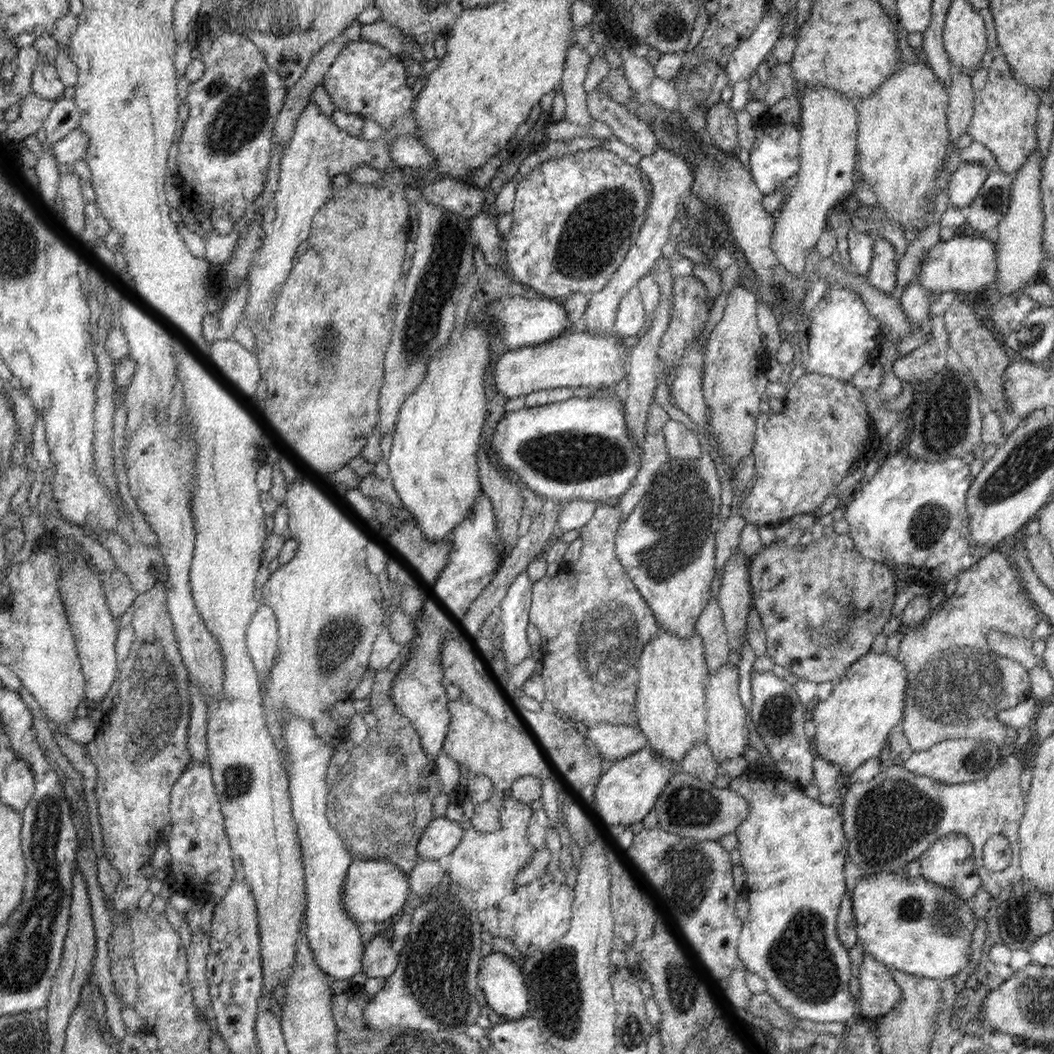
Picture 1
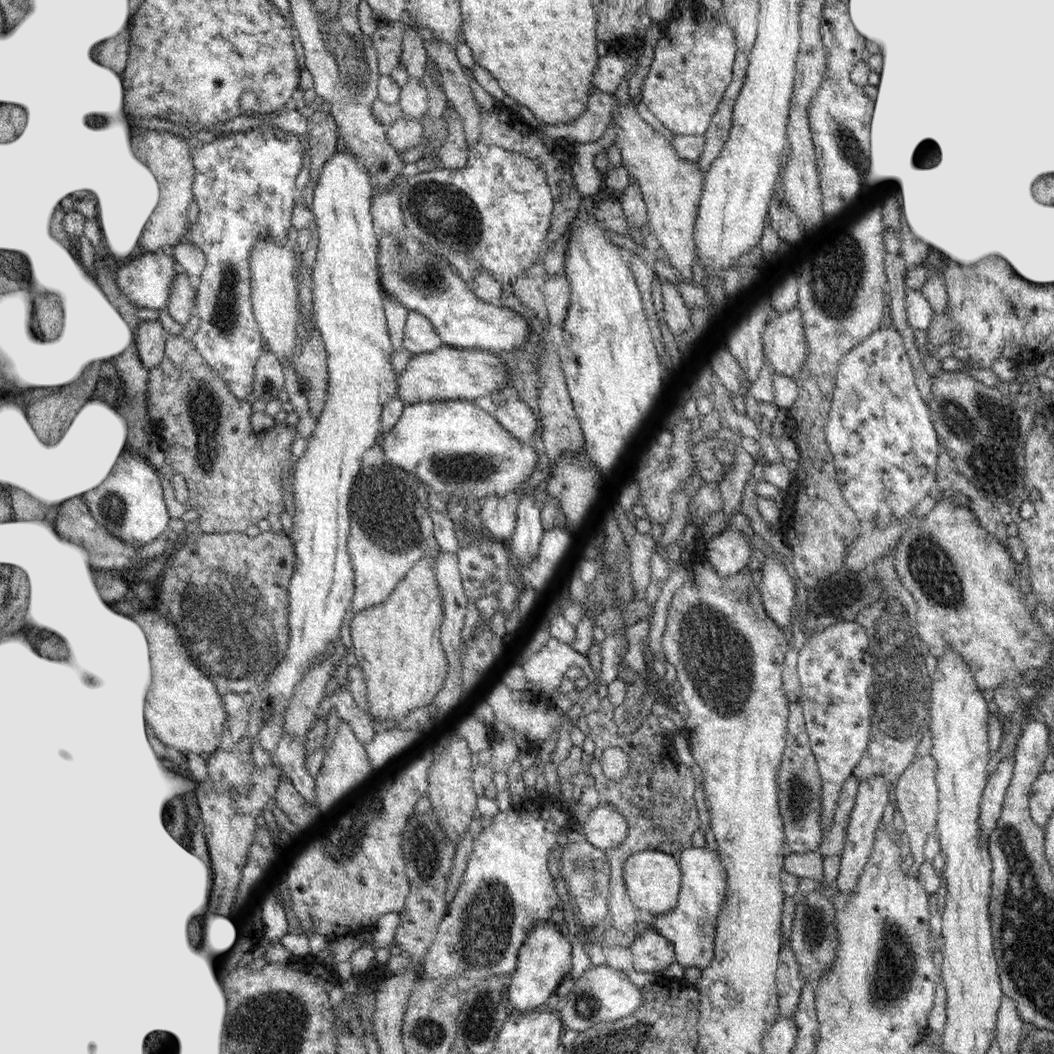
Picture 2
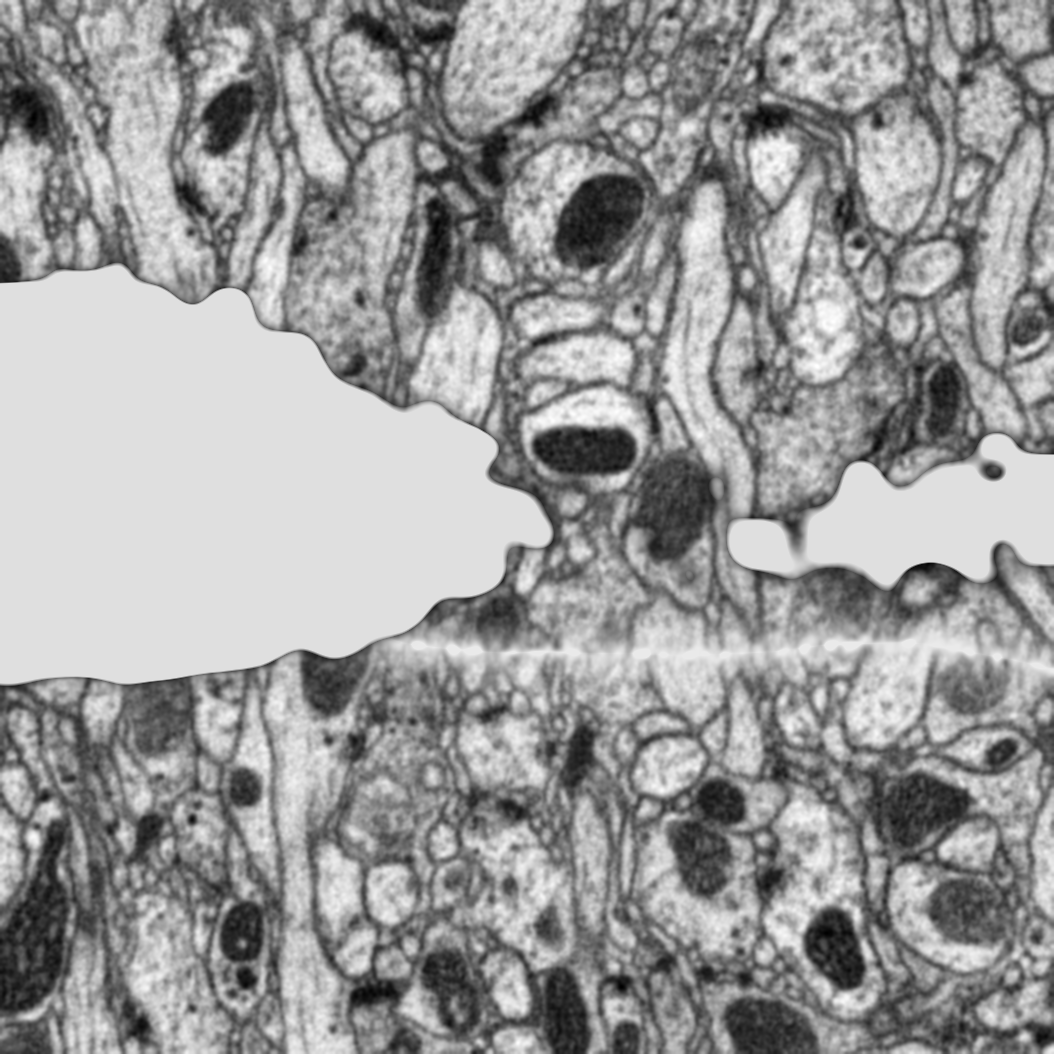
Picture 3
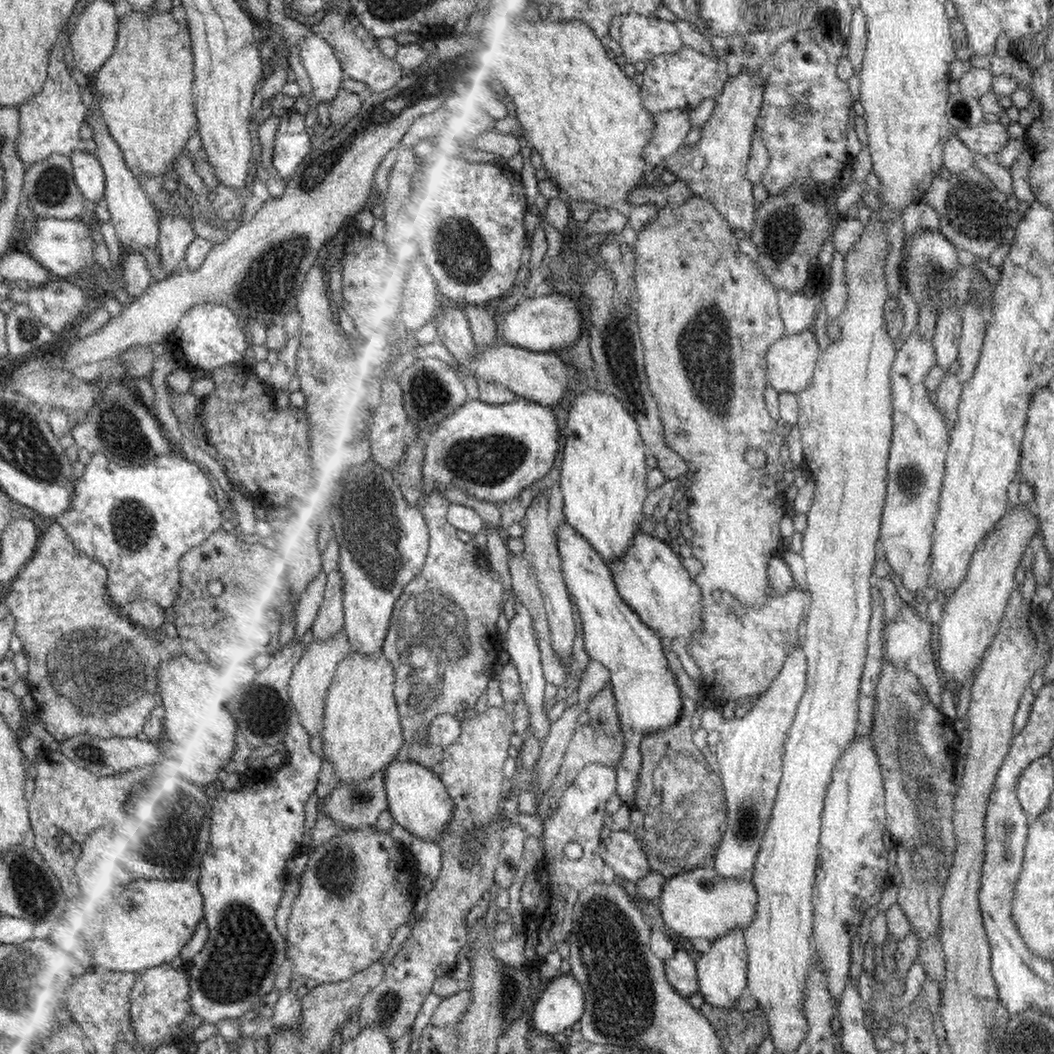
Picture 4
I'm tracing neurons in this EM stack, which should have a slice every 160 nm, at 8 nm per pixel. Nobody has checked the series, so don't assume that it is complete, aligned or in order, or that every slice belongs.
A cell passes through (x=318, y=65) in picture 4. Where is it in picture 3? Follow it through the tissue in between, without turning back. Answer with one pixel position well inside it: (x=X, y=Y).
(x=768, y=11)

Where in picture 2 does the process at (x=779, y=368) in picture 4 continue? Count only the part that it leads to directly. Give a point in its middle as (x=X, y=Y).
(x=784, y=344)

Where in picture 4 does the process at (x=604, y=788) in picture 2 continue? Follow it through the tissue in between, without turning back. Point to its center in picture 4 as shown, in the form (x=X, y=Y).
(x=676, y=816)

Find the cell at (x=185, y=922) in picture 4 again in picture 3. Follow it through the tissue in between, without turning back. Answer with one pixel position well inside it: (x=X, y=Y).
(x=959, y=920)

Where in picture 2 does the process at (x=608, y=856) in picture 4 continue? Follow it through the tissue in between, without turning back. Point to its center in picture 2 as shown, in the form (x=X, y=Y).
(x=606, y=829)

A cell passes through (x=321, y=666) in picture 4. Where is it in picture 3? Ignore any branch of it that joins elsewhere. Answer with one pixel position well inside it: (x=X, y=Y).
(x=745, y=754)

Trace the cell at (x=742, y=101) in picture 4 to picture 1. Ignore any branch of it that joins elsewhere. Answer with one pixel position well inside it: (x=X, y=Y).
(x=319, y=151)

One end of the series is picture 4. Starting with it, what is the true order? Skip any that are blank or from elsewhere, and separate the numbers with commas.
4, 1, 3, 2

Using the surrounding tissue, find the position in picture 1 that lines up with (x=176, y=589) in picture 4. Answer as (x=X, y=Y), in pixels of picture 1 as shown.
(x=875, y=601)

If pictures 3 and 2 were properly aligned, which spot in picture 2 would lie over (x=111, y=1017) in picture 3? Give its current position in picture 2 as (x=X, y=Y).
(x=948, y=1015)

